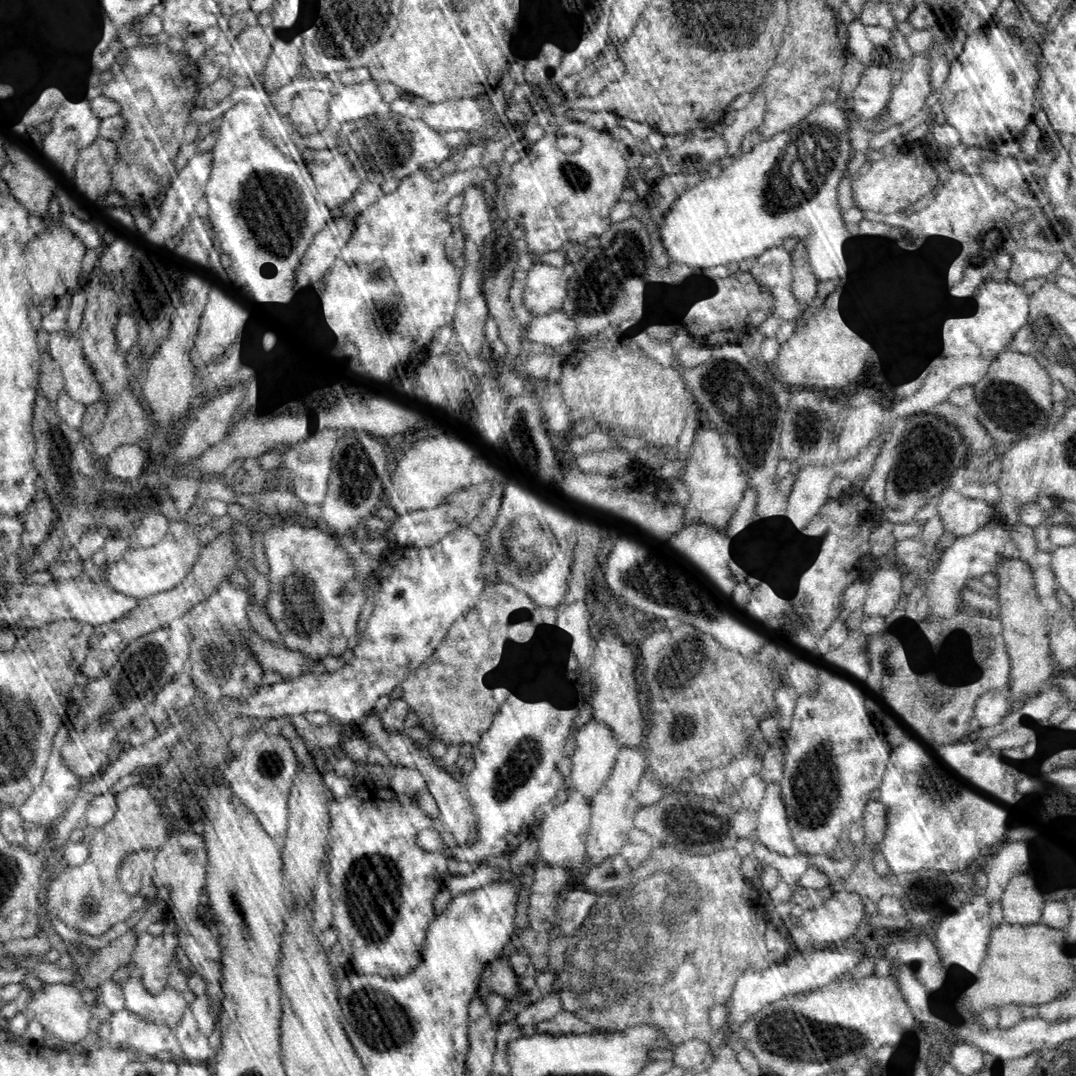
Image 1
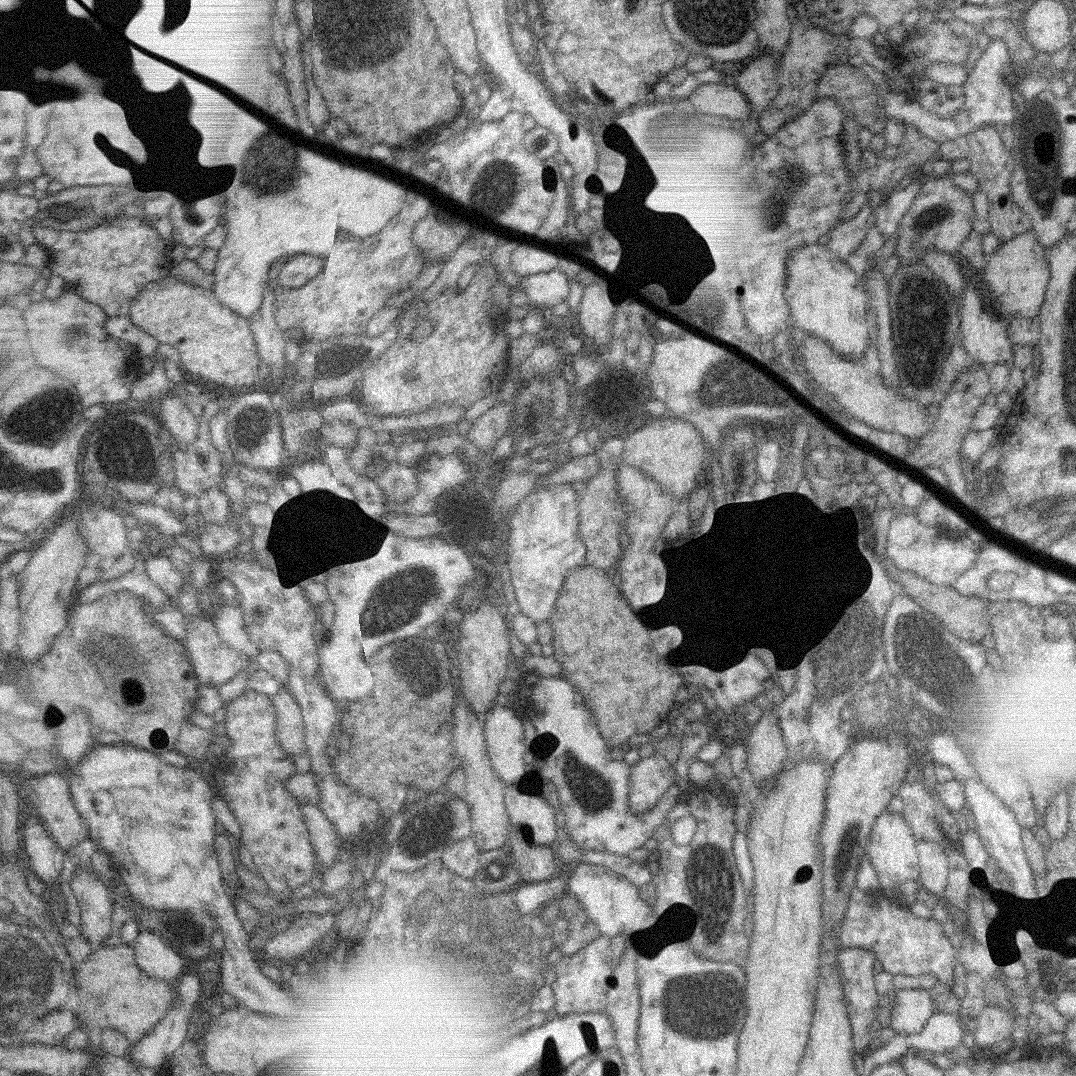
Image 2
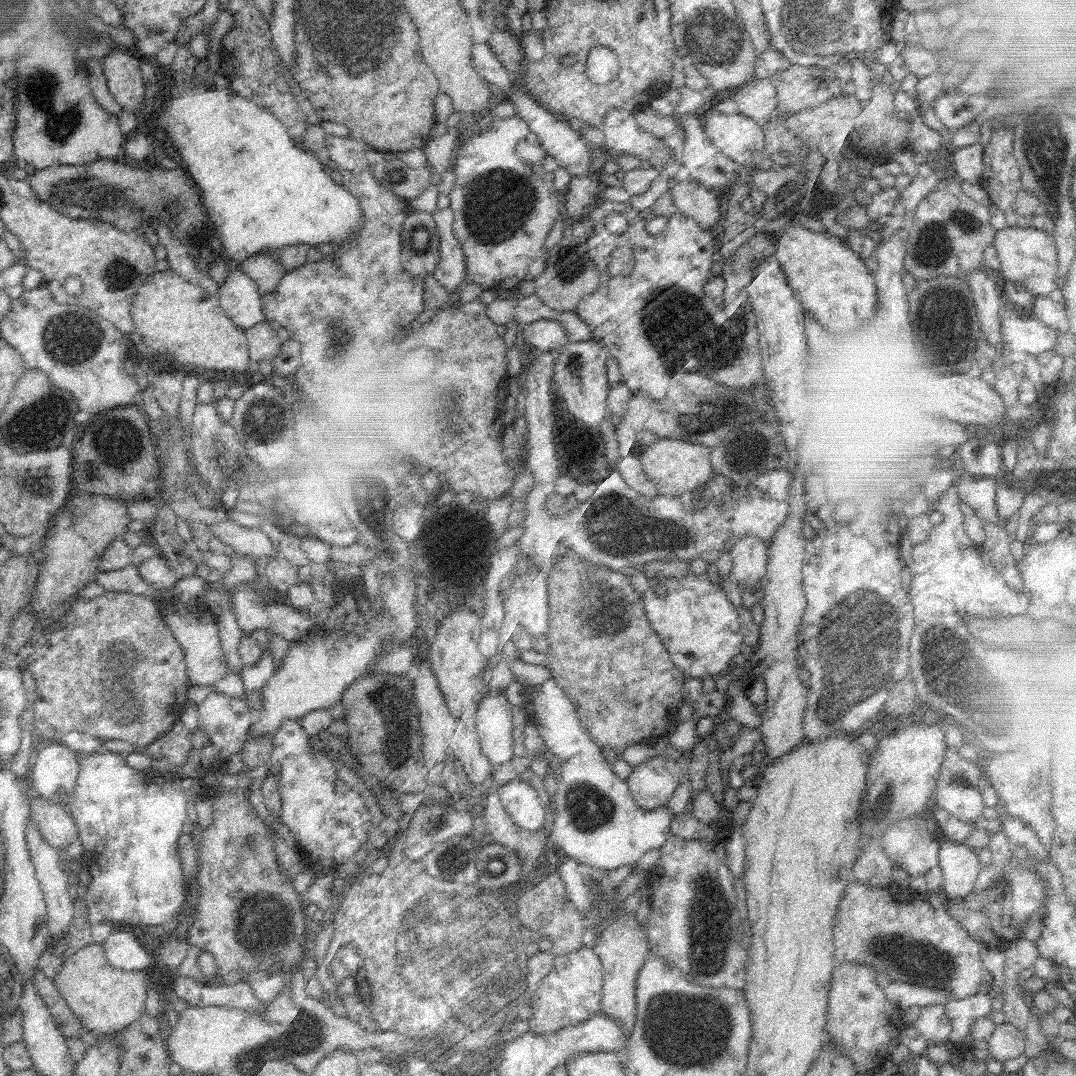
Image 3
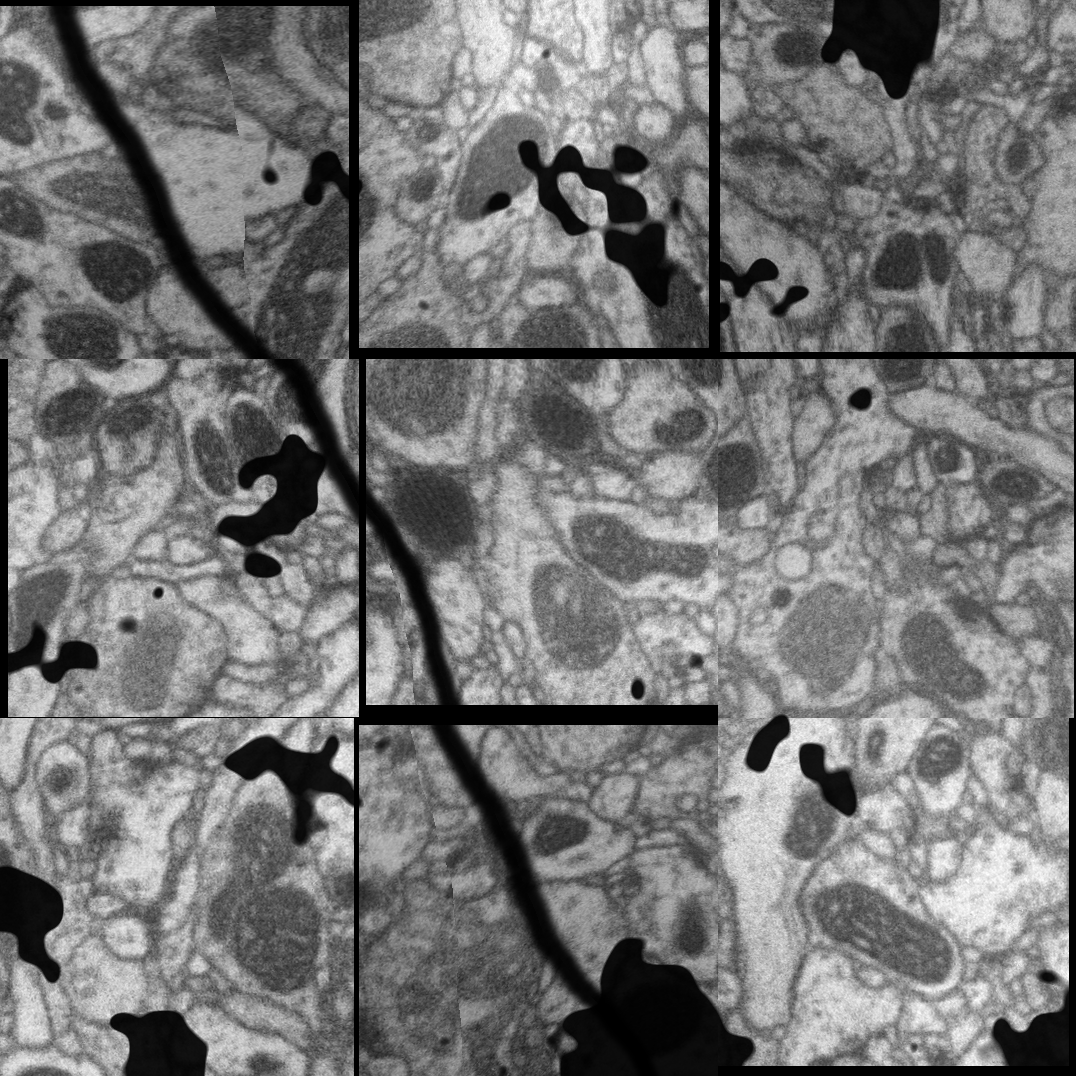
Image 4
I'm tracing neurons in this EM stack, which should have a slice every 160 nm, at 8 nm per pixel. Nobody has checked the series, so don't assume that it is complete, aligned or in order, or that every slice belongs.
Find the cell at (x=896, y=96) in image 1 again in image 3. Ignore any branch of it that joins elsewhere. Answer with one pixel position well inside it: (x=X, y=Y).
(x=123, y=70)

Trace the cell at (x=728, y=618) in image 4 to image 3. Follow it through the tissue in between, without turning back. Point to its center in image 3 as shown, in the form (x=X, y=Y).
(x=748, y=555)

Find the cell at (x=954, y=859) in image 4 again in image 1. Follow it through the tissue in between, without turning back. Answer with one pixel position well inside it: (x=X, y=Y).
(x=135, y=871)

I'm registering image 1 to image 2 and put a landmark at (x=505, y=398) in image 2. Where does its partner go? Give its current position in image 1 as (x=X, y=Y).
(x=549, y=445)

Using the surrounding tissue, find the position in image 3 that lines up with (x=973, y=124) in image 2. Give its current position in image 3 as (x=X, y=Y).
(x=977, y=125)

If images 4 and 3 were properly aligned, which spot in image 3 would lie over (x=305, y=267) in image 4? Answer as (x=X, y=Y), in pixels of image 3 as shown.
(x=337, y=284)

